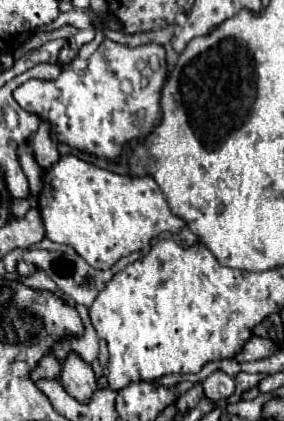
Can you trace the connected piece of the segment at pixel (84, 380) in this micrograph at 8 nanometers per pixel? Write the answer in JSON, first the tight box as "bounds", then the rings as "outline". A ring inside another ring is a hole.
{"bounds":[61,355,97,403],"outline":[[[69,355],[63,363],[61,371],[61,383],[65,391],[75,397],[79,403],[89,403],[93,393],[97,391],[97,377],[83,359],[77,355]]]}

